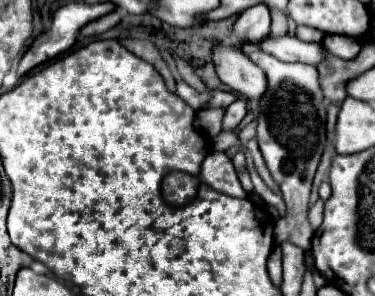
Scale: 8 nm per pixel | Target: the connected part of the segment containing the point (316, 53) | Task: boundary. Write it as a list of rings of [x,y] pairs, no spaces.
[[[295,36],[265,38],[261,44],[257,44],[257,48],[273,54],[283,62],[303,62],[317,66],[325,58],[321,42],[303,42]]]

